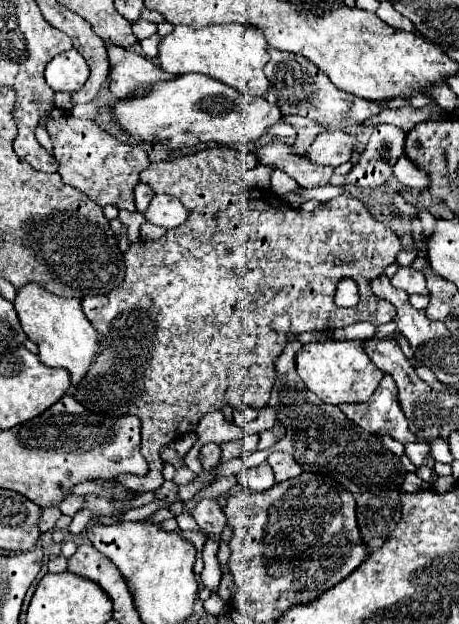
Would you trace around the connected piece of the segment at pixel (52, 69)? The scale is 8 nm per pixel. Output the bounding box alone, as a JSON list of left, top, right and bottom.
[46,49,90,93]

